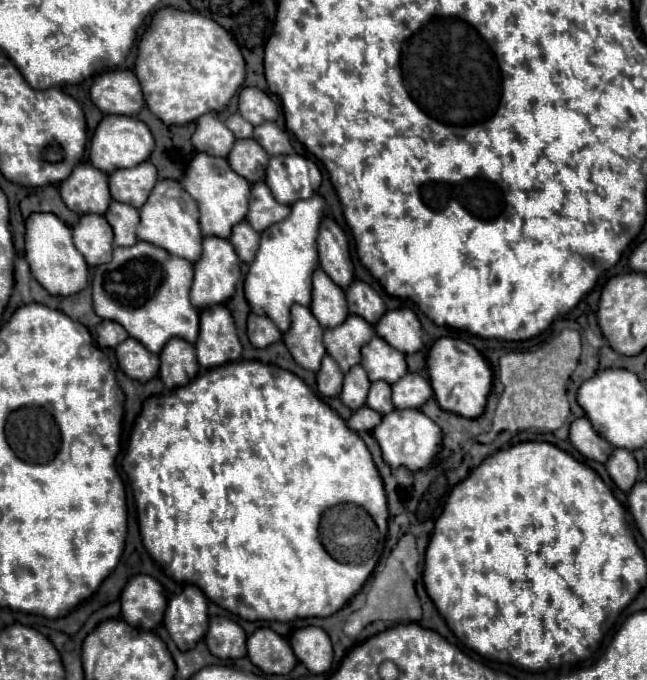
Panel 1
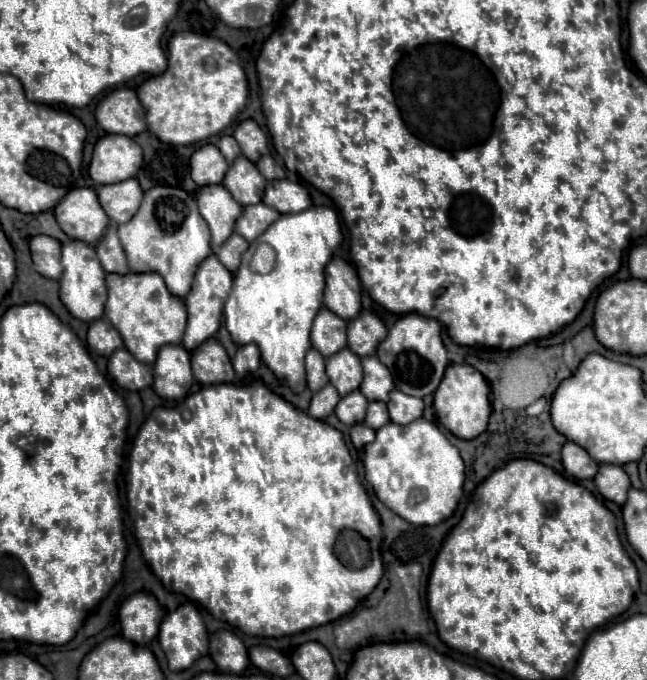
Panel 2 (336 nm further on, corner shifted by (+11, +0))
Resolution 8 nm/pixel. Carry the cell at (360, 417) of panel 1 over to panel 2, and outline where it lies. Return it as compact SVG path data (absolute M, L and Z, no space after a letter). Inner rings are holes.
M360 423L360 425L352 425L350 427L350 439L354 443L356 449L362 449L366 443L374 441L374 431L368 429L368 425Z

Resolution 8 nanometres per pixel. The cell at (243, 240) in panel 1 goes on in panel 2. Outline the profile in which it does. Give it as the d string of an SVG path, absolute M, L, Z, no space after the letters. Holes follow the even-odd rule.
M232 233L232 237L218 249L216 257L220 257L220 261L226 265L226 269L234 273L240 265L240 257L246 249L248 249L248 241L244 237L240 237L238 233Z

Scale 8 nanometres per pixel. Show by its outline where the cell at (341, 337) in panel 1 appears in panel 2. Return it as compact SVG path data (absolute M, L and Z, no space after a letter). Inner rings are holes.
M344 347L342 351L338 351L326 359L326 373L330 377L330 383L344 397L350 391L358 389L362 383L360 357L356 357L356 353L352 353L348 347Z

